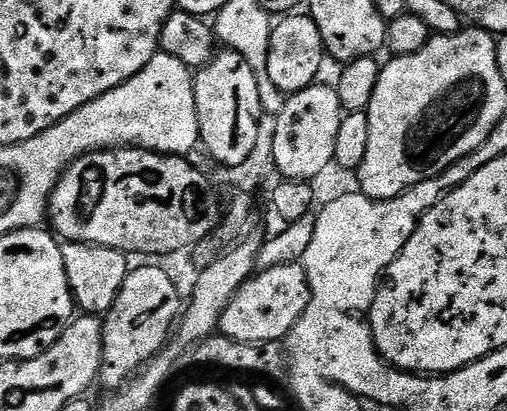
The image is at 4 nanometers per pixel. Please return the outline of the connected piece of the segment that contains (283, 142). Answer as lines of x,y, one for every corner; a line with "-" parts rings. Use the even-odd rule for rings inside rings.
317,81
306,89
287,96
276,115
276,128
272,131
273,165
284,179
316,181
329,166
335,164
334,144
338,141
338,125
342,125
345,109
335,86

